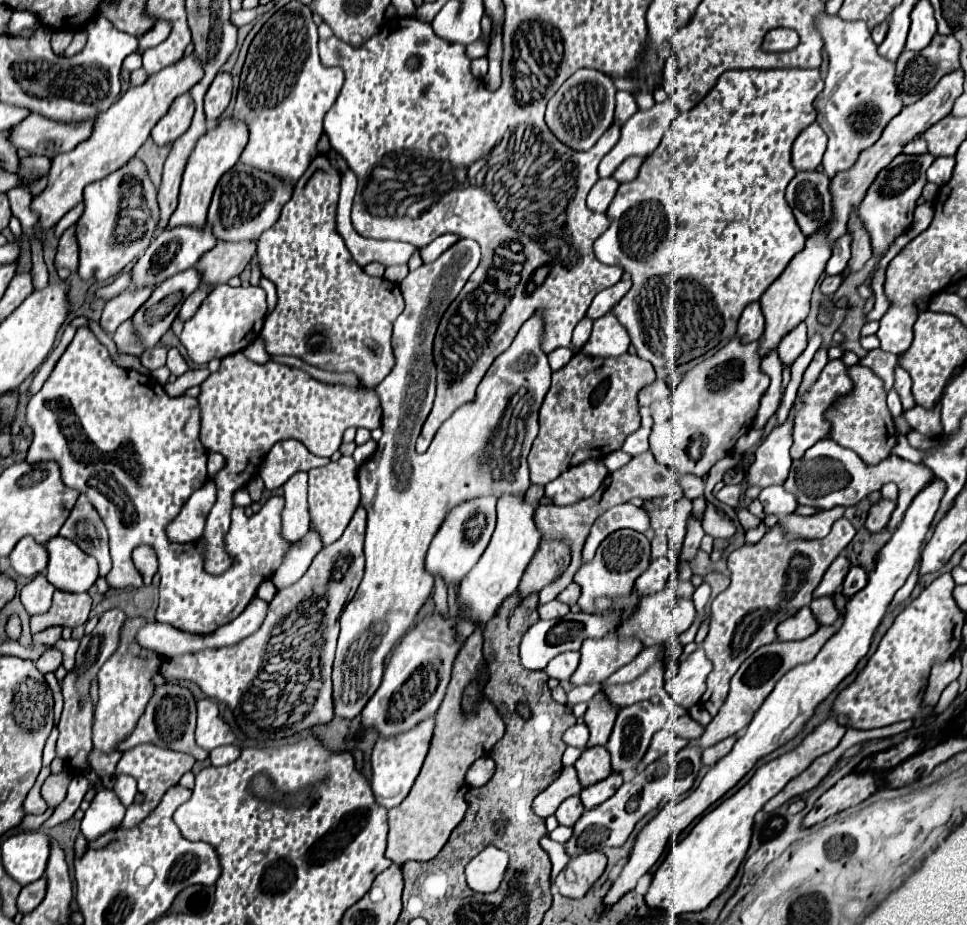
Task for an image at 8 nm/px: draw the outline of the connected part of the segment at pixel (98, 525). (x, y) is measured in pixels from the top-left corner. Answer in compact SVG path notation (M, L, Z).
M79 495L77 505L73 507L69 519L61 527L61 537L83 545L83 549L99 561L99 575L107 577L111 569L109 545L107 545L107 529L97 513L97 509L89 503L85 495Z

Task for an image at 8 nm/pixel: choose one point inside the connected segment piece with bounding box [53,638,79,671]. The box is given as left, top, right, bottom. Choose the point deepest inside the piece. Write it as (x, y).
(68, 648)

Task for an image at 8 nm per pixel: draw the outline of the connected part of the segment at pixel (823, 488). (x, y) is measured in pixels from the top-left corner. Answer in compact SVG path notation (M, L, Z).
M823 439L823 443L817 443L815 447L811 447L807 451L807 455L803 459L799 459L799 463L791 465L791 473L789 473L789 479L785 481L785 487L793 495L797 495L801 505L813 505L813 507L819 507L819 509L833 509L835 505L841 505L841 507L857 505L869 493L879 491L885 483L891 483L891 481L897 483L899 490L897 507L886 526L892 530L898 527L902 521L907 507L913 501L913 497L925 485L935 481L935 473L929 467L909 463L909 461L897 457L897 455L887 457L879 465L865 465L861 461L861 457L857 453L853 453L851 449L839 447L833 439Z

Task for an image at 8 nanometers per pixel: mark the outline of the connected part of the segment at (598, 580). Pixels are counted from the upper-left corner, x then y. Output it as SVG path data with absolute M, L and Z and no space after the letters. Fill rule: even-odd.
M631 529L627 531L615 531L615 535L609 535L601 545L595 557L589 563L583 563L581 569L575 573L573 583L581 587L579 605L583 611L593 613L595 611L595 599L603 595L621 597L627 595L627 591L633 589L635 579L649 567L649 541L643 533L635 533Z

